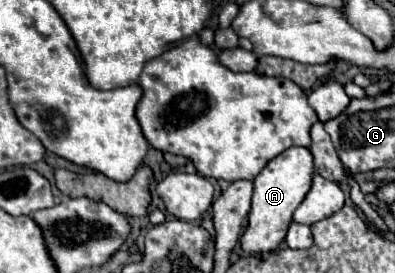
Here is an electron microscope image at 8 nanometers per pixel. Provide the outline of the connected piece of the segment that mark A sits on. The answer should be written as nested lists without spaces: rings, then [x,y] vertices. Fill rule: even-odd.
[[[304,146],[288,148],[264,166],[264,170],[254,180],[254,196],[252,196],[252,208],[248,214],[248,228],[240,238],[242,250],[246,254],[270,252],[284,242],[284,236],[292,222],[292,214],[300,206],[304,196],[308,194],[314,174],[316,174],[314,156],[310,148],[304,148]]]

